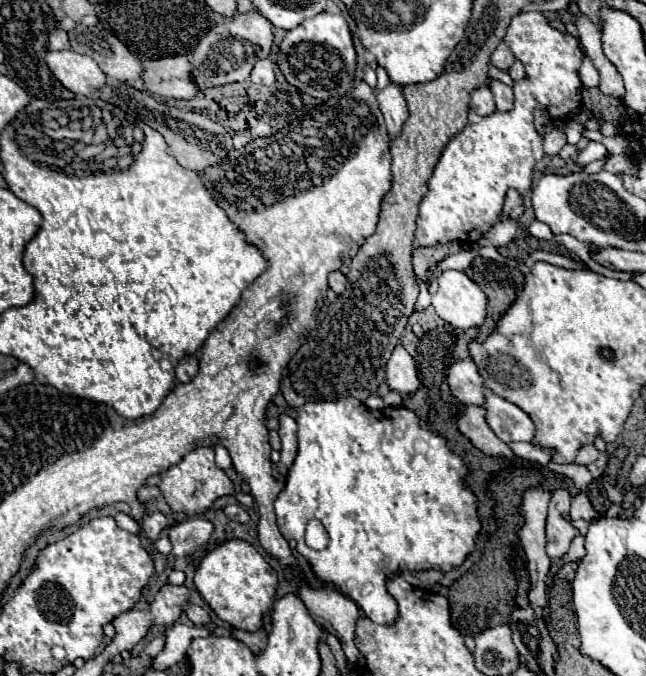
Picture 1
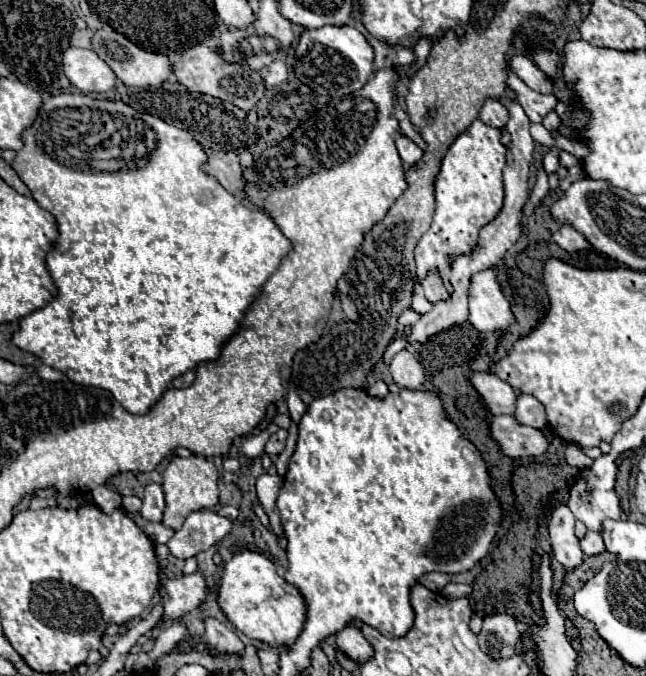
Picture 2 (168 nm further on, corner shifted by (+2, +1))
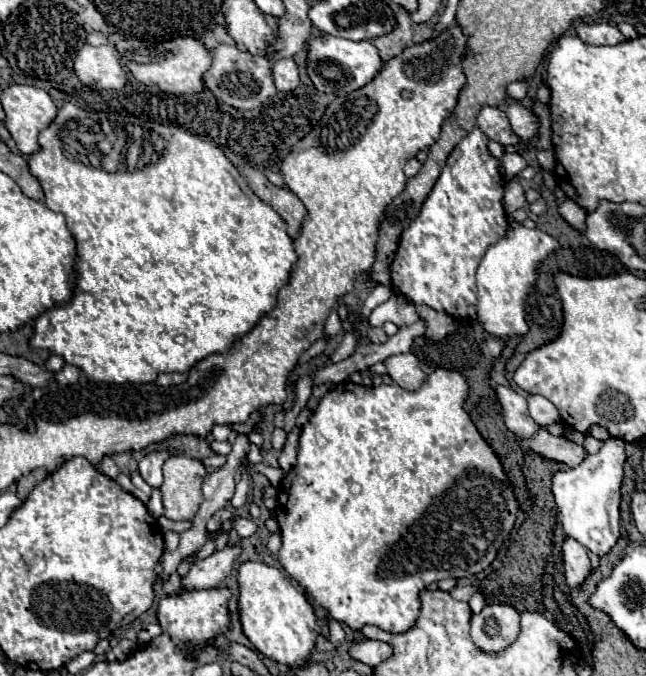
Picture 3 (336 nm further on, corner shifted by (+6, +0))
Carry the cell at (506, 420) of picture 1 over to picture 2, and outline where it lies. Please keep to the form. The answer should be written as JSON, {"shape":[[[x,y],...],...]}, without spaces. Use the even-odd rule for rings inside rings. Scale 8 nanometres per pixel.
{"shape":[[[522,394],[518,396],[518,402],[516,402],[516,420],[520,424],[542,430],[546,426],[546,410],[534,396]]]}

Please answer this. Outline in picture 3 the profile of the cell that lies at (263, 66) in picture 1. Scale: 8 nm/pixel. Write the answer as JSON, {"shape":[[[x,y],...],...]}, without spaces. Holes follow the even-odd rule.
{"shape":[[[280,59],[278,63],[274,63],[272,75],[274,75],[274,85],[278,91],[292,91],[300,83],[298,67],[292,59]]]}

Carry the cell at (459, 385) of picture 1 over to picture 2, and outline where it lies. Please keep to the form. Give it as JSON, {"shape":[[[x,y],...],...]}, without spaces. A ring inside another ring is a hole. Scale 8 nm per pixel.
{"shape":[[[472,372],[470,376],[472,386],[480,392],[480,396],[484,398],[486,406],[490,408],[490,412],[494,416],[500,414],[514,414],[516,410],[516,392],[512,390],[512,386],[504,380],[500,380],[494,374],[486,374],[486,372]]]}

